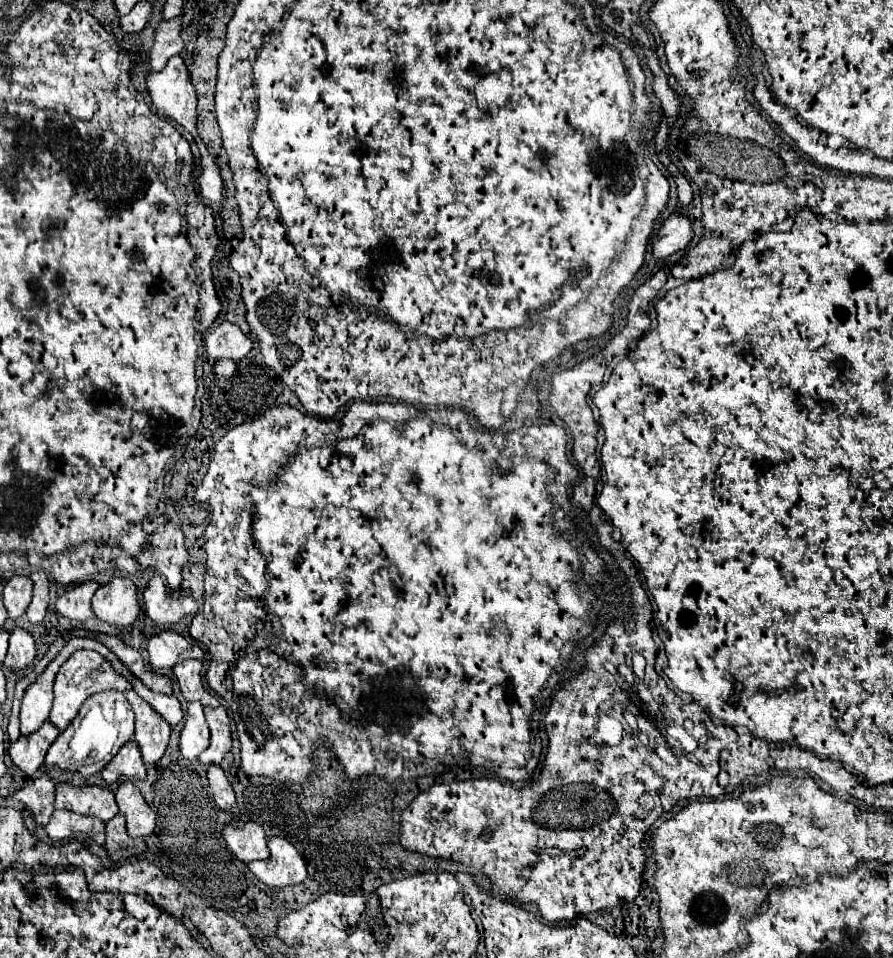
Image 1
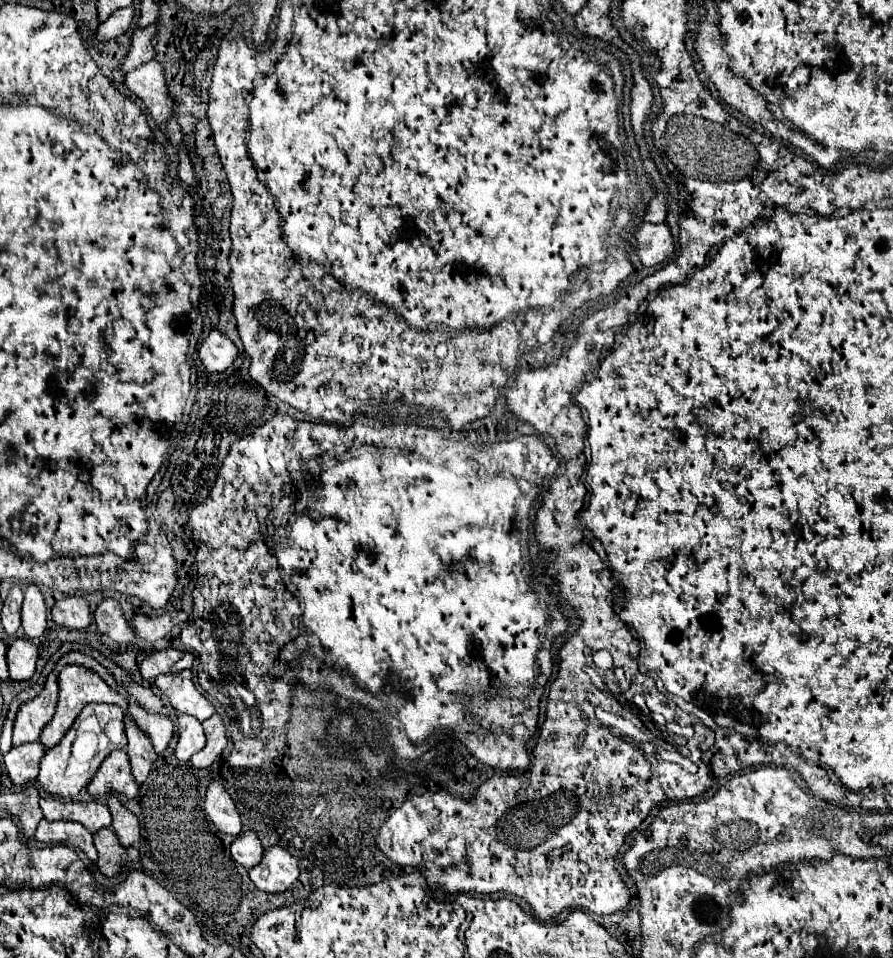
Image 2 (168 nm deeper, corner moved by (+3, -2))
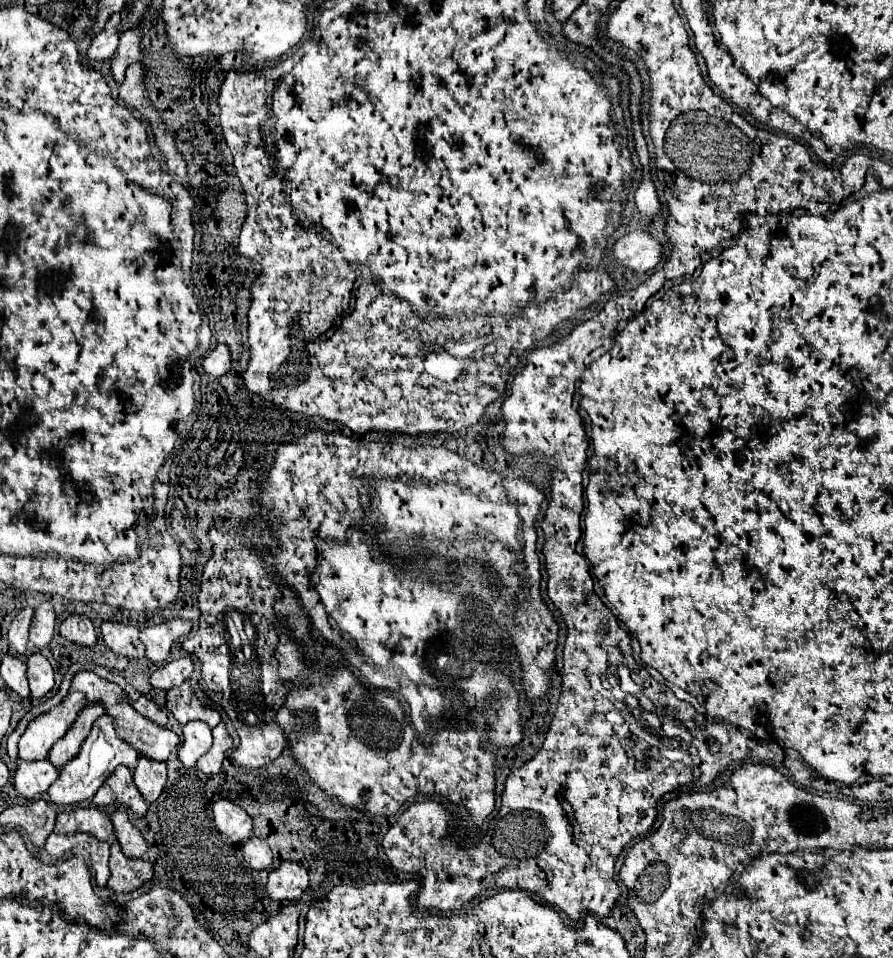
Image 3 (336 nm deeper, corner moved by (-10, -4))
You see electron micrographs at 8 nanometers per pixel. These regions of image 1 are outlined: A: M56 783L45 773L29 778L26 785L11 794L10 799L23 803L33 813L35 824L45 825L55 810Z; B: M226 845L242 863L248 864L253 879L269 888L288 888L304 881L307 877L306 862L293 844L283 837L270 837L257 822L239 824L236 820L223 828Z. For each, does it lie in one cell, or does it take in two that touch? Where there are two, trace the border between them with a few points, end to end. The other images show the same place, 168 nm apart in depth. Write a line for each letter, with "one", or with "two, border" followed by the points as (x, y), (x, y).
A: one
B: two, border (268, 838), (266, 841), (269, 850), (268, 856), (247, 863)

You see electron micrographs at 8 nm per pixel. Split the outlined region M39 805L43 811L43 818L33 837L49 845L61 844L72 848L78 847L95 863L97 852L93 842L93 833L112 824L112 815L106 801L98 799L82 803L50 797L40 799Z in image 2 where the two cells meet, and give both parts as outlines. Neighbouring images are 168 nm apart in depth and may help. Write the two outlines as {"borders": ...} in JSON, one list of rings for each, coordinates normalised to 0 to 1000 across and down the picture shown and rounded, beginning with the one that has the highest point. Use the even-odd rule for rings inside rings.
{"borders":[[[[56,832],[45,834],[44,840],[48,847],[48,854],[55,857],[74,856],[92,859],[101,870],[109,870],[114,863],[125,860],[123,844],[114,834],[92,838]]],[[[47,854],[37,874],[55,882],[68,881],[81,885],[87,884],[104,901],[109,898],[104,870],[96,866],[92,859],[74,856],[55,857],[55,855]]]]}

